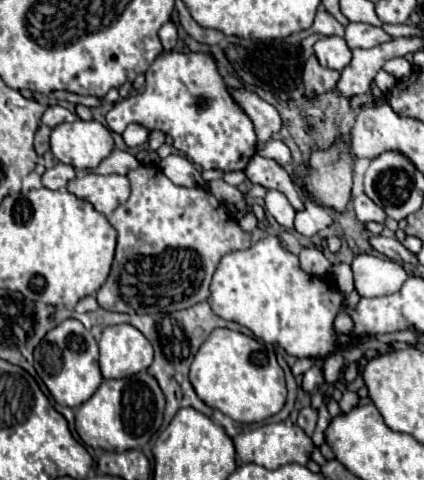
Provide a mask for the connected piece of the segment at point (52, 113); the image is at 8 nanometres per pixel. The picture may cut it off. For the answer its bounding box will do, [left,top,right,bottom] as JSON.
[41,105,77,127]

